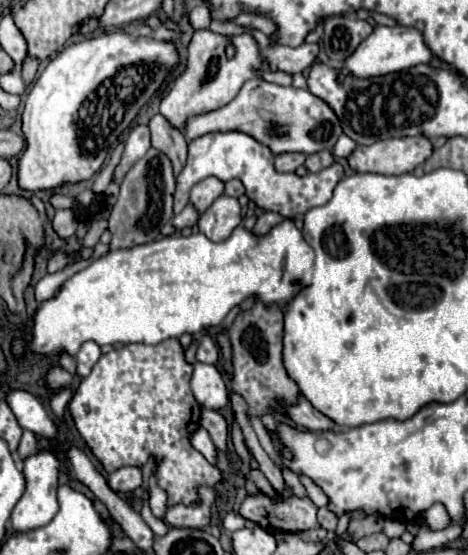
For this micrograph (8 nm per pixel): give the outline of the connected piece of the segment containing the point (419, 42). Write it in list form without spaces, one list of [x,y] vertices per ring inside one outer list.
[[[376,26],[374,32],[356,48],[356,54],[348,58],[342,66],[342,76],[352,74],[354,78],[372,78],[372,76],[384,76],[390,72],[406,70],[410,66],[428,64],[434,58],[432,50],[426,46],[424,36],[420,30],[410,26]]]

